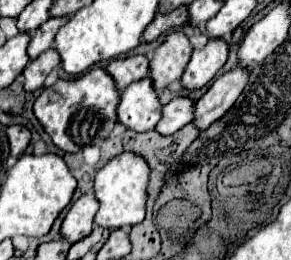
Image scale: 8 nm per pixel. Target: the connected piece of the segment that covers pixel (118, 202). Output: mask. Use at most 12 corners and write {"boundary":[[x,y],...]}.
{"boundary":[[122,153],[98,169],[94,195],[102,229],[144,219],[150,169]]}

